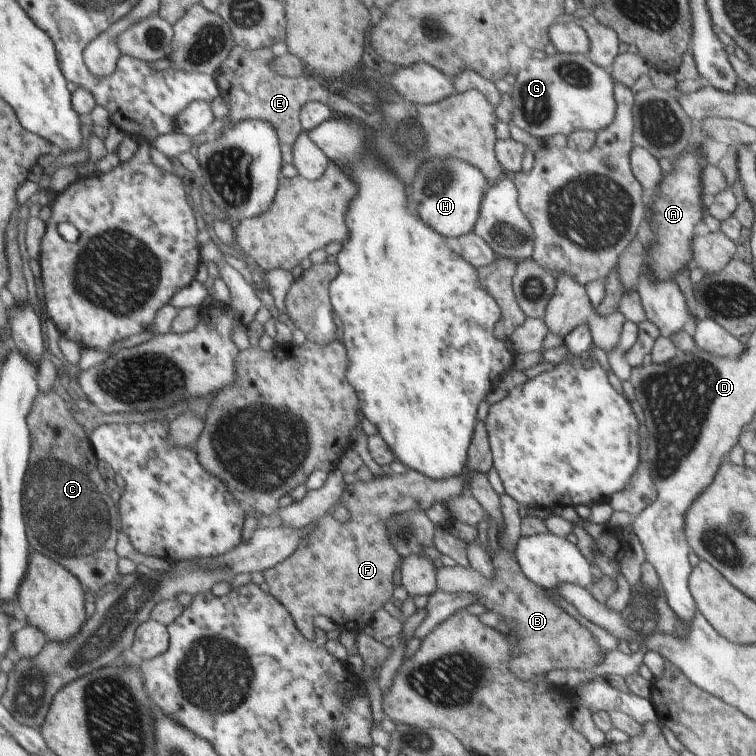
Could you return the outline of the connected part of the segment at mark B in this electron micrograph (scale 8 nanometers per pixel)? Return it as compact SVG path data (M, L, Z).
M496 547L496 550L491 556L492 565L494 568L494 575L492 579L481 576L475 572L470 566L463 568L460 565L453 567L439 567L436 570L436 588L446 593L467 593L475 594L476 602L483 604L487 610L495 612L503 618L506 622L500 623L498 629L503 630L503 634L507 633L516 638L520 650L518 654L512 657L510 661L510 671L518 679L531 679L539 676L544 676L549 670L565 670L573 668L575 670L589 669L594 665L598 665L602 659L599 654L604 653L603 650L595 641L595 638L583 626L580 626L573 618L567 615L563 610L553 605L543 594L540 586L533 584L518 567L515 562L514 555L507 553L503 549Z

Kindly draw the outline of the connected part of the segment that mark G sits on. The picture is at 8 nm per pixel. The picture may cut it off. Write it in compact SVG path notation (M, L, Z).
M555 52L553 56L530 54L523 69L517 70L509 94L513 103L510 120L535 140L547 141L553 134L570 135L573 131L603 131L614 122L616 102L615 82L610 72L591 62L585 55Z

